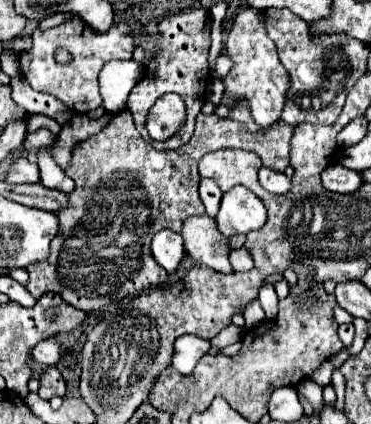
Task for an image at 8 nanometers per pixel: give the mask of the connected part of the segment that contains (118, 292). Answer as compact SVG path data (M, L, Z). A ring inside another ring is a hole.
M234 105L230 109L228 119L220 119L218 115L204 115L200 113L196 117L196 131L192 139L174 151L156 151L144 137L138 133L132 113L128 109L120 111L104 131L98 135L92 135L84 143L78 143L72 153L72 163L66 169L66 175L74 179L76 189L68 195L70 207L60 209L58 221L60 229L58 235L52 239L50 255L46 261L38 261L26 267L30 279L26 283L26 289L32 297L40 297L48 291L60 295L68 305L74 309L80 309L84 313L94 313L112 301L120 301L128 295L138 295L140 291L160 285L168 279L166 269L162 269L156 259L152 259L150 253L150 241L156 231L160 229L172 229L180 231L182 221L190 215L204 215L206 209L198 197L198 161L210 153L210 149L248 149L254 151L264 167L270 167L274 171L284 171L288 163L290 153L290 137L292 127L282 125L282 121L274 123L270 129L258 129L254 125L254 119L250 117L250 111L246 105Z

